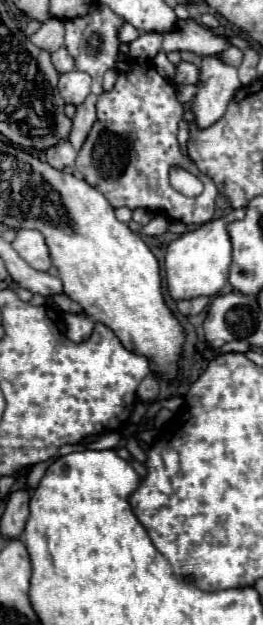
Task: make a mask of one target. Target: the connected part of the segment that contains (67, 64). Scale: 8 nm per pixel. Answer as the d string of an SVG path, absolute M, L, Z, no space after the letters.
M59 48L57 52L53 52L53 54L51 54L51 58L53 58L53 66L55 66L55 70L57 70L59 74L69 72L69 70L73 70L73 68L75 68L73 58L69 56L69 52L67 52L65 48Z

